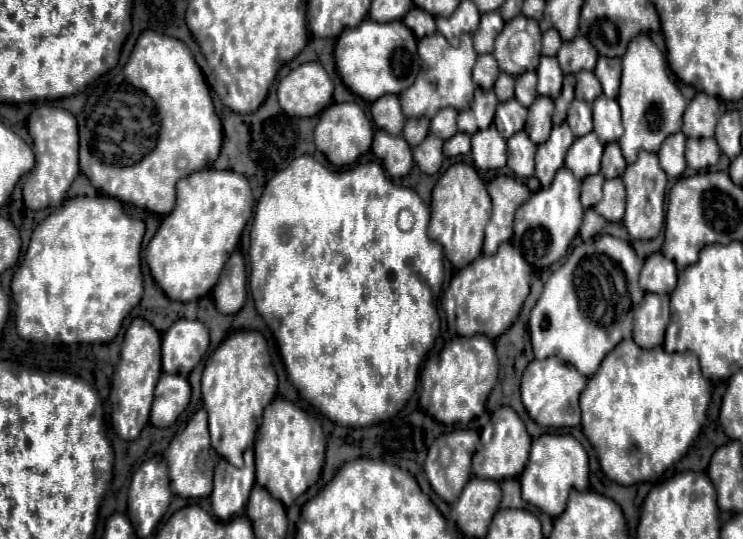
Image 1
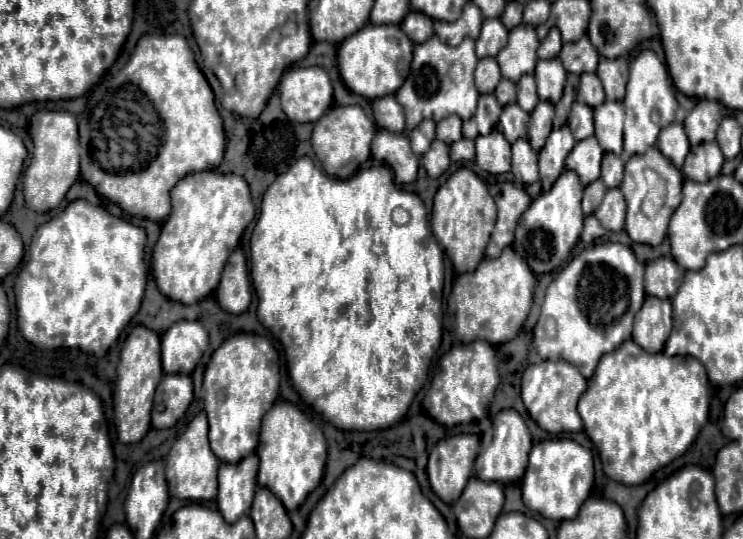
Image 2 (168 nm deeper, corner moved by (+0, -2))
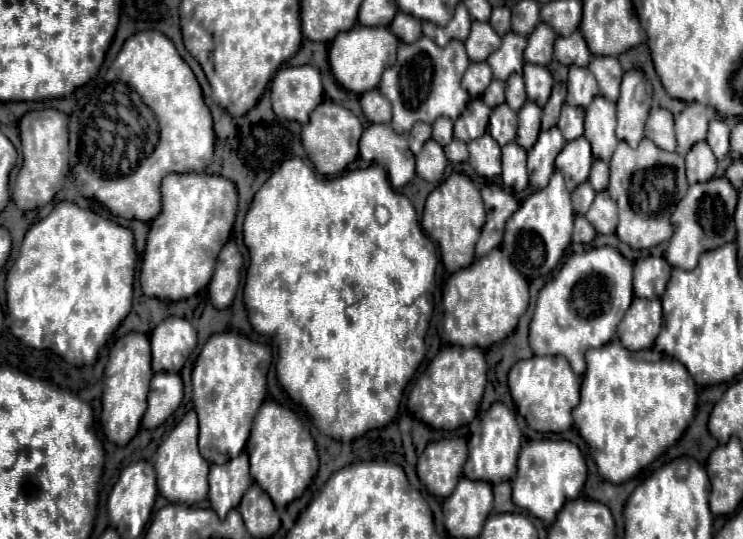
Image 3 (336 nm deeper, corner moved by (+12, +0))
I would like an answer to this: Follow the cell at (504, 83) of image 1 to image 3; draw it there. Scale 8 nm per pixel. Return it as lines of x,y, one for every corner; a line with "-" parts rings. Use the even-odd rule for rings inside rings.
492,80
492,84
486,88
482,100
484,100
490,108
504,104
504,88
506,88
506,84
504,84
502,80

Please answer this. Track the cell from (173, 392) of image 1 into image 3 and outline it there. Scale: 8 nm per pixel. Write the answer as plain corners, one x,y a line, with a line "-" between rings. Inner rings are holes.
172,372
154,374
148,392
148,410
142,418
142,428
158,428
172,412
180,406
184,398
182,378

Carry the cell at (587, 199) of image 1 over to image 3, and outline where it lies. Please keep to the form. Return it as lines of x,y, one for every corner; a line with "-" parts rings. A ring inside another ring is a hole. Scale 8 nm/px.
584,182
584,184
580,184
574,192
572,192
572,204
574,204
574,212
576,214
586,214
588,212
588,208
590,208
590,204
592,204
592,200
594,200
594,188
588,184
588,182

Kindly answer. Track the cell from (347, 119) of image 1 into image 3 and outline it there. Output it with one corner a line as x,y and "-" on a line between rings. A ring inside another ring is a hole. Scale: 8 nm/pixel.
324,100
320,108
316,108
310,116
310,122
302,126
302,144
312,160
314,168
324,174
324,176
336,176
340,174
350,162
356,160
358,156
358,140
362,134
362,124
360,120
344,106

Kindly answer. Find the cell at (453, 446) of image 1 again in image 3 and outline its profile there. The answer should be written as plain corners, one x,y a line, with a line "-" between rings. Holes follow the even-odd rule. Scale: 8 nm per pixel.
450,438
432,442
418,458
418,478
430,494
448,498
458,484
462,466
468,458
468,446
464,438

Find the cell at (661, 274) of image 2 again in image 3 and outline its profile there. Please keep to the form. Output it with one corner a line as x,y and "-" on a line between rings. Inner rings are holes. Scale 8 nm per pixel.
648,256
634,263
634,295
660,298
666,290
672,266
662,256

